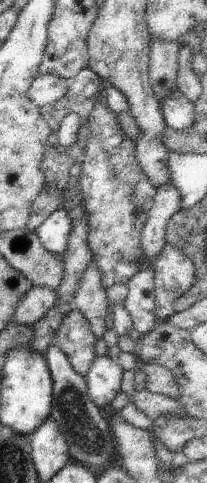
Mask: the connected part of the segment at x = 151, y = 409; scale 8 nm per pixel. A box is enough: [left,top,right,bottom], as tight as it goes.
[130,390,189,420]

